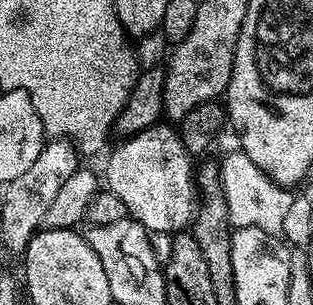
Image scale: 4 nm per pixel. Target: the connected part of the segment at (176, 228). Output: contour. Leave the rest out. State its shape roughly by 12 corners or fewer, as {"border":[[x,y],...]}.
{"border":[[174,126],[128,135],[106,186],[148,232],[197,211],[193,156]]}

